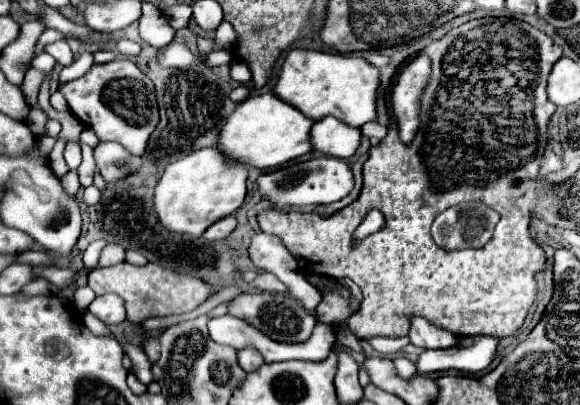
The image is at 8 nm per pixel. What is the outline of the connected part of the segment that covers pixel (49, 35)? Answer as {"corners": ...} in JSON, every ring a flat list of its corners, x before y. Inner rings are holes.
{"corners":[[47,28,47,30,37,38,37,44,35,44,35,50,33,50,33,58,35,58,37,54,45,52,45,48,47,48,49,44,59,42,59,40,65,40,65,38,67,38,67,34,59,32,59,30,53,30,53,28]]}

